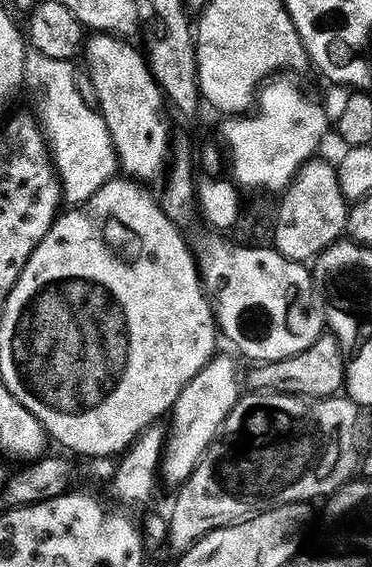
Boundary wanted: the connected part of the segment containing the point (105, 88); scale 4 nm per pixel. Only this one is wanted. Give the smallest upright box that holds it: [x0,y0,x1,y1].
[83,33,171,184]

